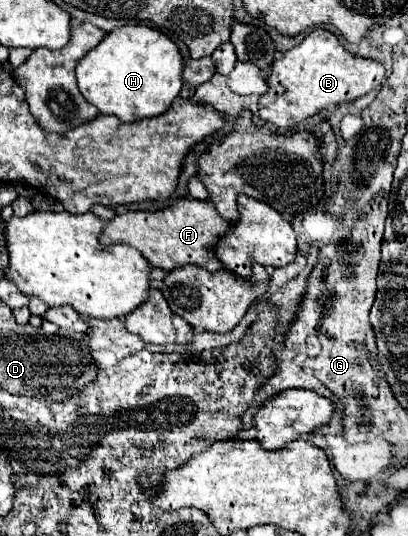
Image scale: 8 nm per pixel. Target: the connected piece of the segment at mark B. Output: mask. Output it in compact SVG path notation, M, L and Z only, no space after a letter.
M312 30L300 44L286 50L270 66L268 90L260 96L260 118L278 128L298 126L324 108L352 102L382 84L384 66L376 60L350 54L338 38L324 30Z

